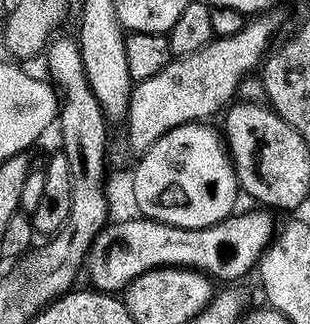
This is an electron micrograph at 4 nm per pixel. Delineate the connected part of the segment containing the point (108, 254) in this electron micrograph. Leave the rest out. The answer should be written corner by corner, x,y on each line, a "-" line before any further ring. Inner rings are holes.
255,208
259,210
247,210
244,214
239,214
240,212
232,213
230,216
222,218
217,224
212,226
206,226
205,228
181,228
180,226
171,226
167,222
161,222
153,218
138,217
131,220
125,220
124,222
108,221
107,224
95,235
95,239
92,240
90,248
87,250
87,257
85,259
85,274
91,277
90,285
96,290
101,290
104,292
119,292
122,291
126,286
133,281
137,276
141,276
147,270
155,270
159,266
181,266
184,268
190,268
192,270
202,270
206,272
212,279
220,280
219,278
224,278
224,283
231,284
234,278
243,278
247,273
254,271
256,269
257,263
263,251
271,242
273,237
273,227
271,228
271,218
266,209

